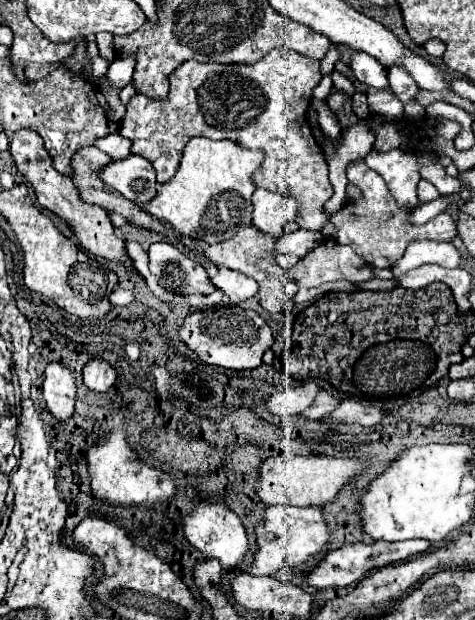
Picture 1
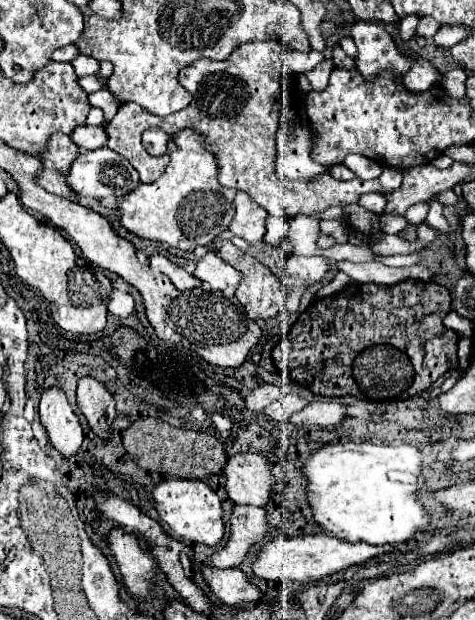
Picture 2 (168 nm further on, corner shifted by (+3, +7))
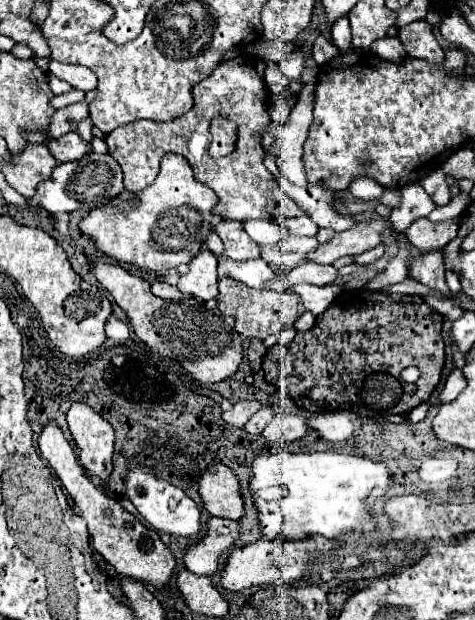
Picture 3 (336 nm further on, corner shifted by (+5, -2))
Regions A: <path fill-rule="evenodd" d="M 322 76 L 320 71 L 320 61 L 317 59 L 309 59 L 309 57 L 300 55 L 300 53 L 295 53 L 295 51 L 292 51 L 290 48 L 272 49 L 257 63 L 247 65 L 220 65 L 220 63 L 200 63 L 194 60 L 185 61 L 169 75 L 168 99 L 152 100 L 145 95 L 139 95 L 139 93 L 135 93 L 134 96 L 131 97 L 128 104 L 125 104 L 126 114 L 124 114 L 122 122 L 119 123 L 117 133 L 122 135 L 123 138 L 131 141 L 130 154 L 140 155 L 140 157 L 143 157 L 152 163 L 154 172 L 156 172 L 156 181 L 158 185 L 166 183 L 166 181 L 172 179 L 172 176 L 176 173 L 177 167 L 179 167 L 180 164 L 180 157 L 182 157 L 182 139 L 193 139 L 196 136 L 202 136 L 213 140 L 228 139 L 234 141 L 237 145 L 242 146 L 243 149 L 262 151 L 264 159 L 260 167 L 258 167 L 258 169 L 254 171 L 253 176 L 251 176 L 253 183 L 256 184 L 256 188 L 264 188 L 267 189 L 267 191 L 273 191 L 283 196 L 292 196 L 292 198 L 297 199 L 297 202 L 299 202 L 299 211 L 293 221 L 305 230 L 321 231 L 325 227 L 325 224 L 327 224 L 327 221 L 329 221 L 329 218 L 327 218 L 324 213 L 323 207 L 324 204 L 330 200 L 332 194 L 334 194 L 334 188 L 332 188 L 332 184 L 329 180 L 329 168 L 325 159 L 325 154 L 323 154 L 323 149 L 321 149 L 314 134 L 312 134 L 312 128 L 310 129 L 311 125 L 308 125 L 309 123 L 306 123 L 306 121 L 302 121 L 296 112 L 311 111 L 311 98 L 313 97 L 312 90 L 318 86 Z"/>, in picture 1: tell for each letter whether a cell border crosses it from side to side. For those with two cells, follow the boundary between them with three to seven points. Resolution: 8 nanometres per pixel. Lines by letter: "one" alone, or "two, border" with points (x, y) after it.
A: one

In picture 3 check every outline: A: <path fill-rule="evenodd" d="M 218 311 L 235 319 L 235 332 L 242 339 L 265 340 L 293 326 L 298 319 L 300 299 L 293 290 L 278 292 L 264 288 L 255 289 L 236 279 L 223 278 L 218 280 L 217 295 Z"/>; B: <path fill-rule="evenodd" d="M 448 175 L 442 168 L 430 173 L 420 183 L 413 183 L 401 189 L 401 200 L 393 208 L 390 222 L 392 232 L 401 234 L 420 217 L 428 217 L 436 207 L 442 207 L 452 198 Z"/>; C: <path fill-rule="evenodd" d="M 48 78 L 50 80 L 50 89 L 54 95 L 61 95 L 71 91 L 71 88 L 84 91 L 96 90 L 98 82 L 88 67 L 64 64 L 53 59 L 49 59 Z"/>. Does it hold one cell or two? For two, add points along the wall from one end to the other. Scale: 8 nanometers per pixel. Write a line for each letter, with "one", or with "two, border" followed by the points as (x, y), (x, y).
A: one
B: two, border (420, 183), (426, 195), (436, 206)
C: two, border (48, 74), (54, 74), (71, 87)

